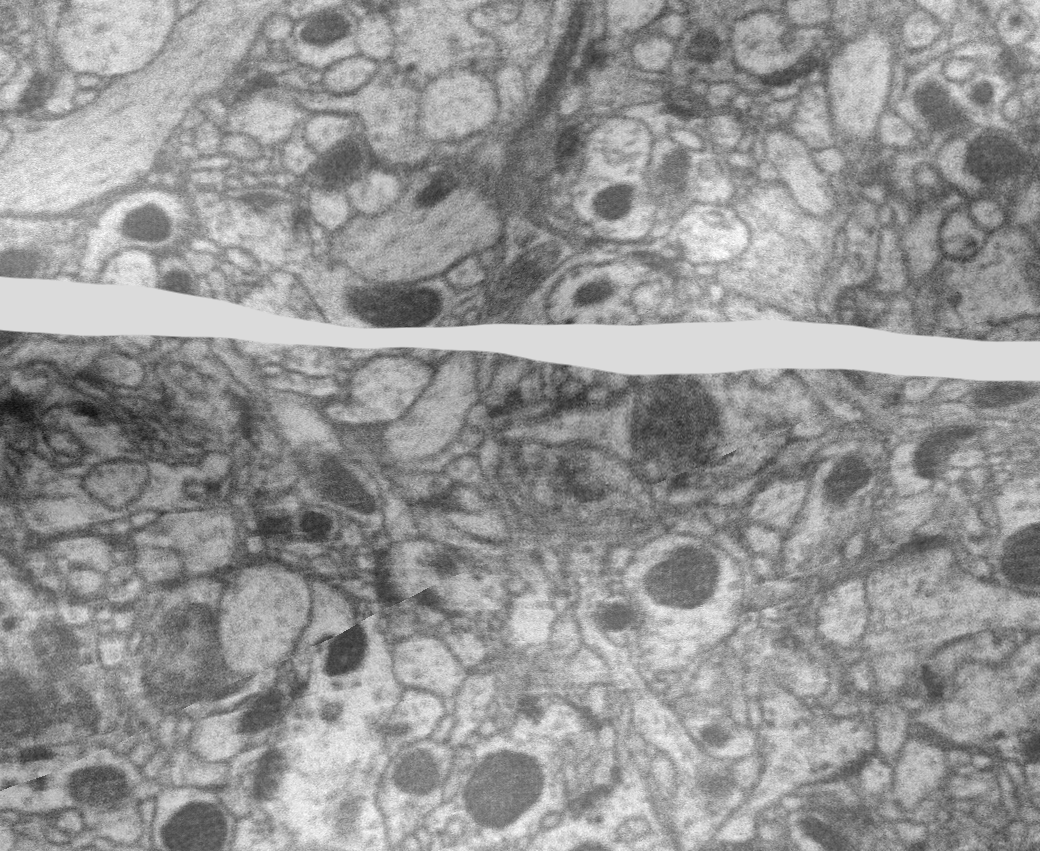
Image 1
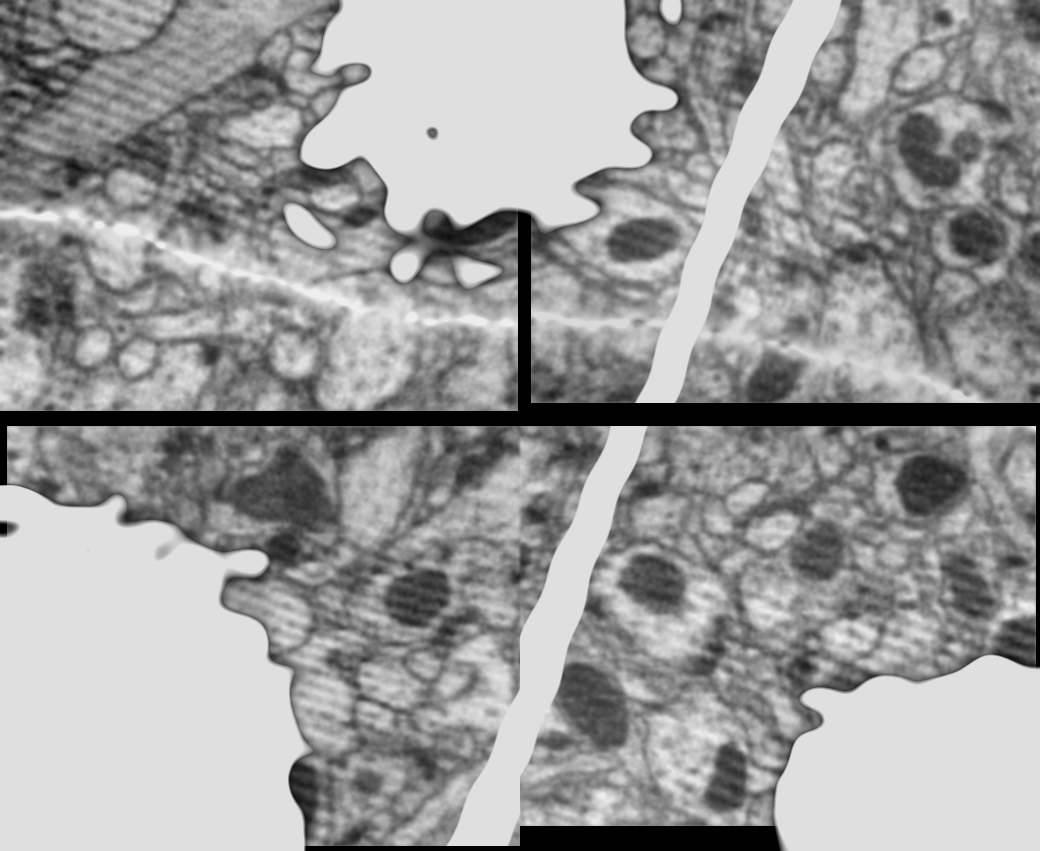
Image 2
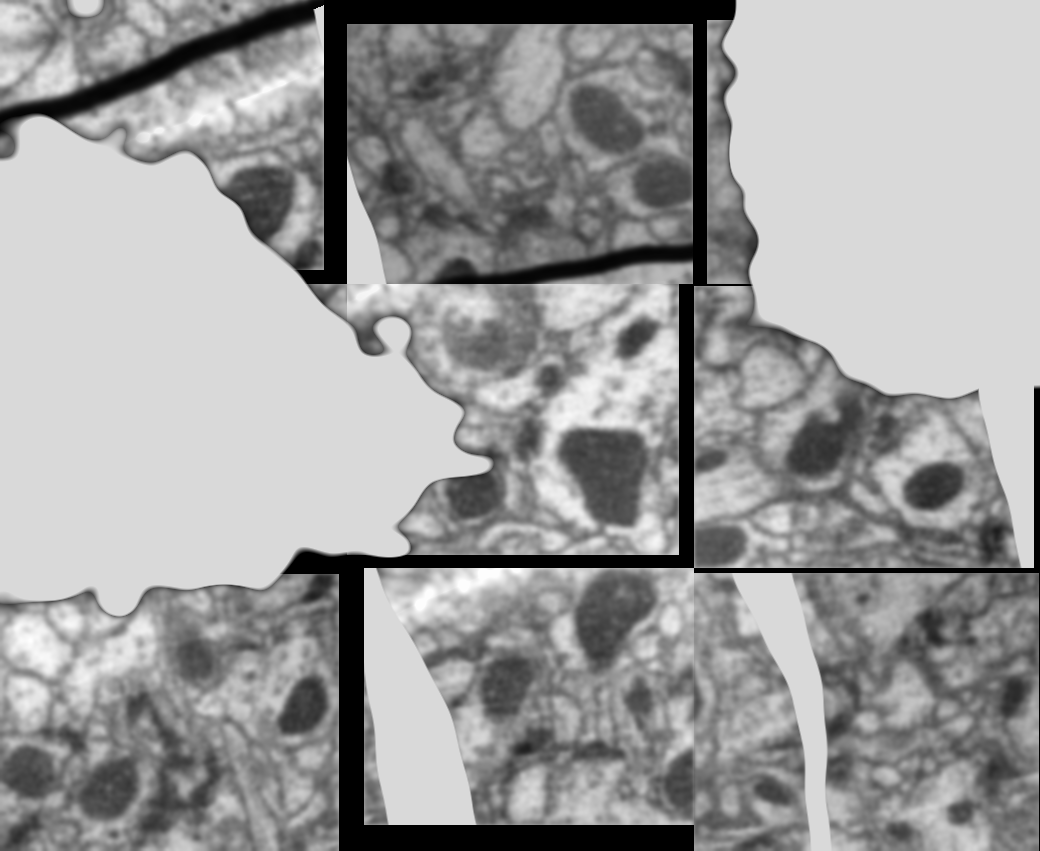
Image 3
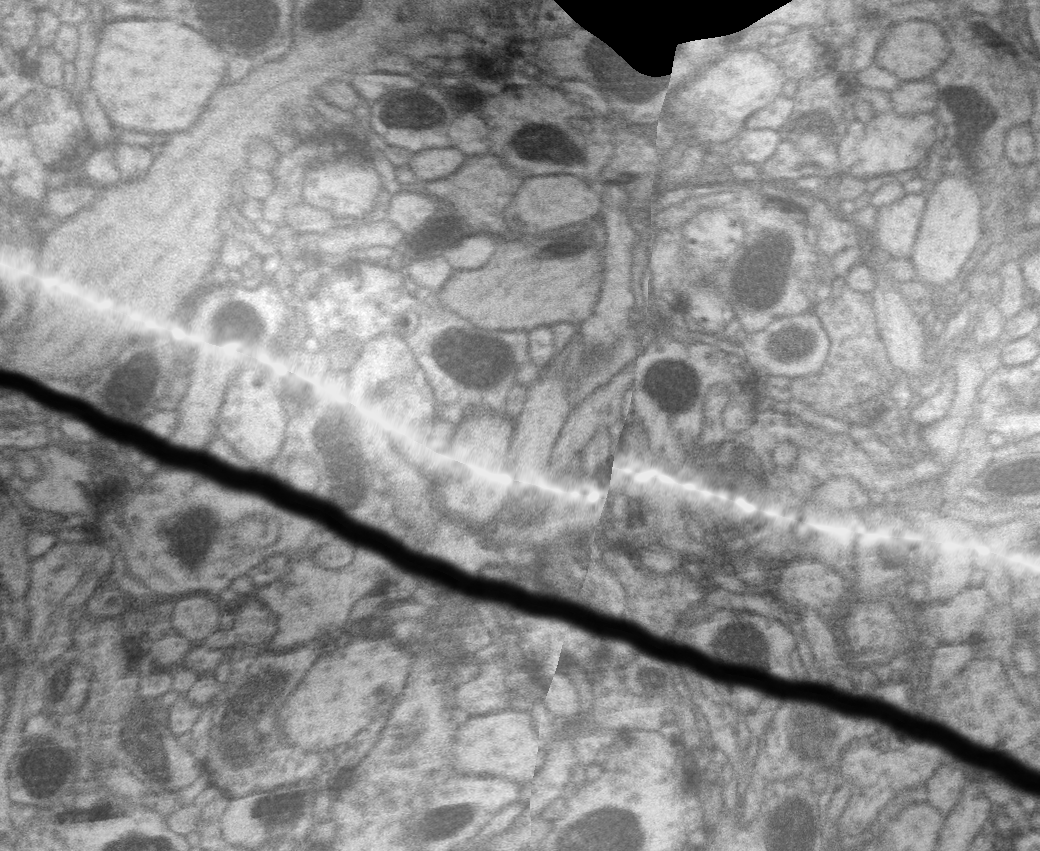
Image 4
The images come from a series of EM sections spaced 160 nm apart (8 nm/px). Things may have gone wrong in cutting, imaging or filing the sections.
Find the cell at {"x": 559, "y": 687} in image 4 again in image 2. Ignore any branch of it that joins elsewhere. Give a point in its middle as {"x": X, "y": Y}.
{"x": 425, "y": 664}

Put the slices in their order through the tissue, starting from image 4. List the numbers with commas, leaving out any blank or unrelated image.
4, 1, 3, 2

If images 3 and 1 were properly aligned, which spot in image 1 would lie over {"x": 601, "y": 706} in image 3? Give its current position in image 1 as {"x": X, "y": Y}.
{"x": 931, "y": 502}

